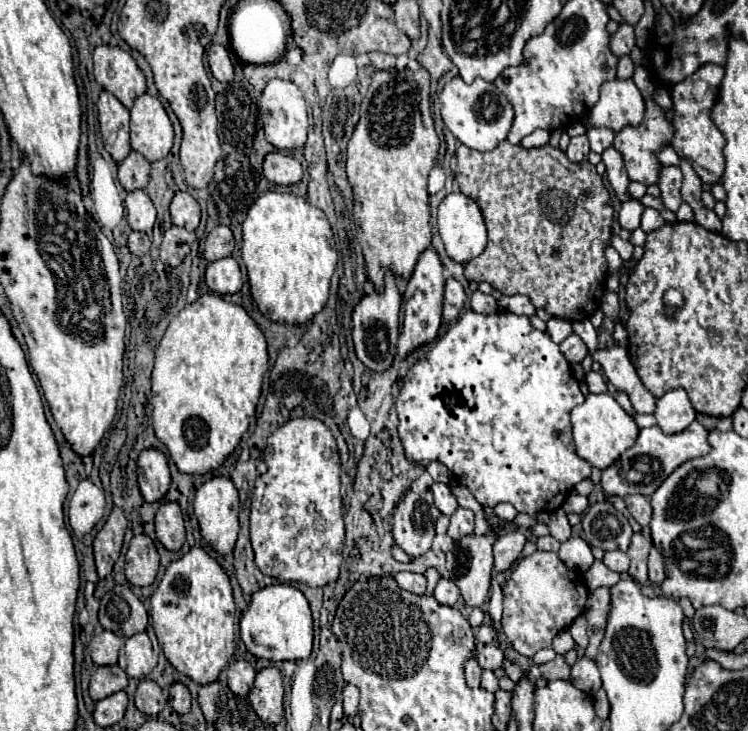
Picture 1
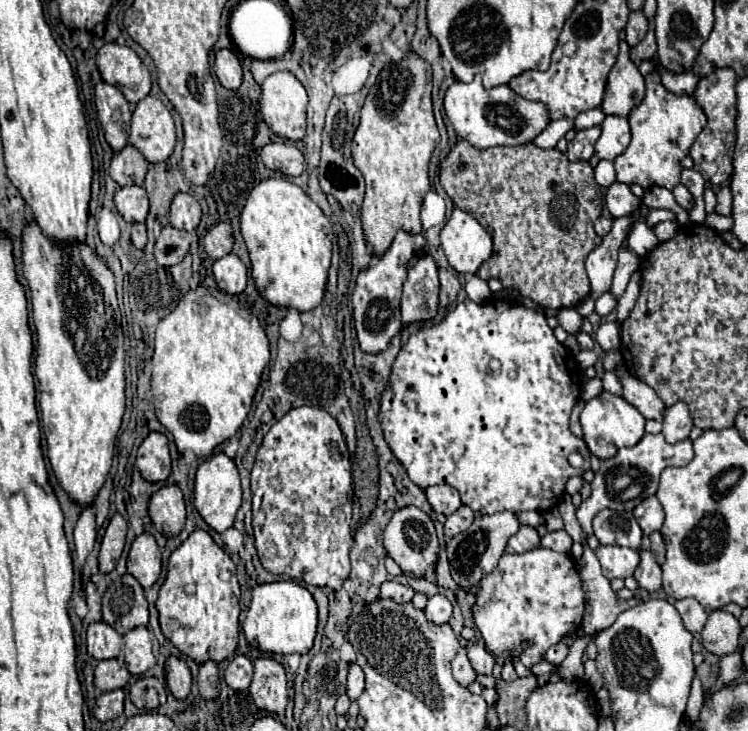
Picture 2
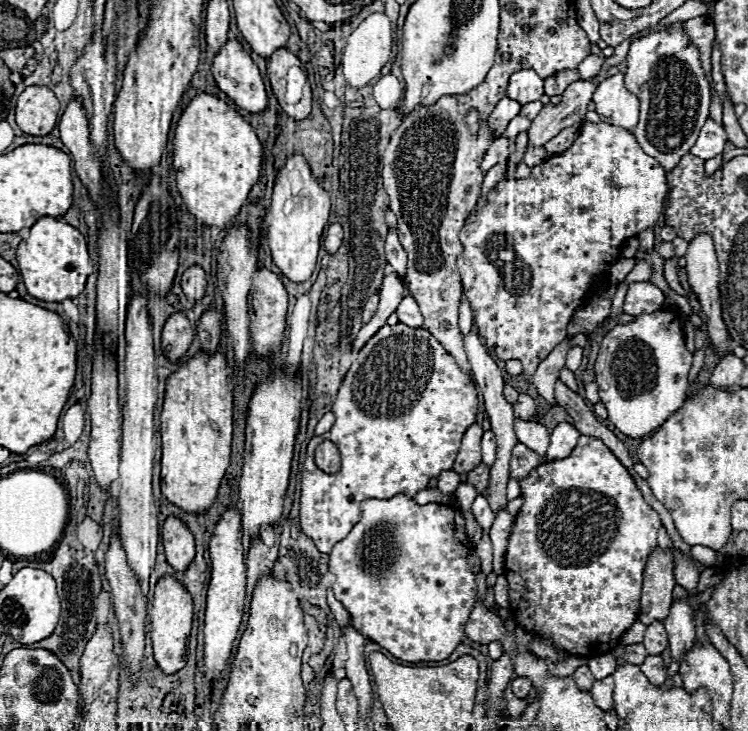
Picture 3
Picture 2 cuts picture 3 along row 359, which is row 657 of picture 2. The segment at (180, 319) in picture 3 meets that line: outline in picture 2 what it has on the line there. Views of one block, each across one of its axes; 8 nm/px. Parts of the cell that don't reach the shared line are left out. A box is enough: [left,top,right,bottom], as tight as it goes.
[164,656,192,700]

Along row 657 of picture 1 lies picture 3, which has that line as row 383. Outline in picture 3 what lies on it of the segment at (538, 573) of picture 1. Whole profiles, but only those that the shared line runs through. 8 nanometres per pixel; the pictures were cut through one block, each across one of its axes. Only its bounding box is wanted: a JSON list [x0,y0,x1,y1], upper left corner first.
[458,122,670,384]

